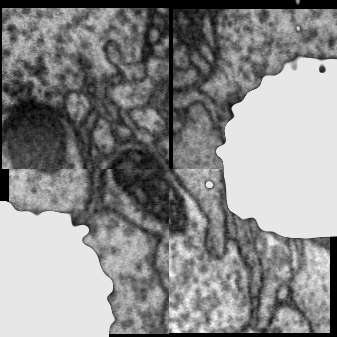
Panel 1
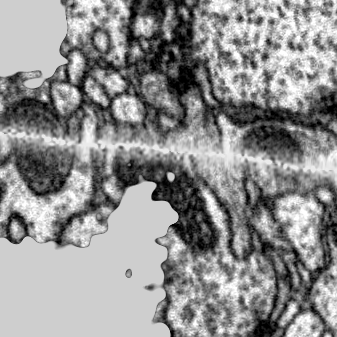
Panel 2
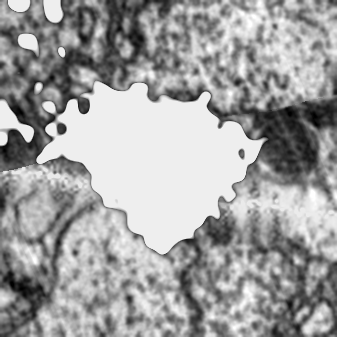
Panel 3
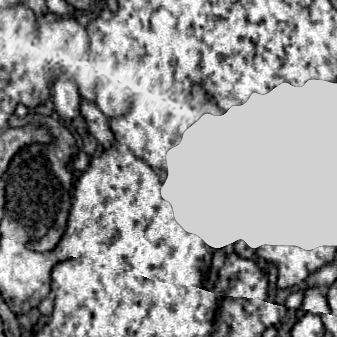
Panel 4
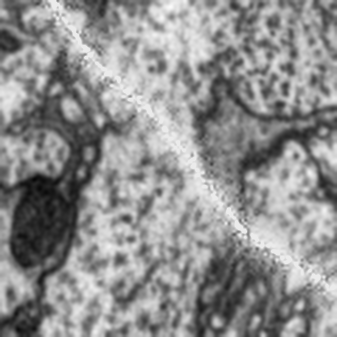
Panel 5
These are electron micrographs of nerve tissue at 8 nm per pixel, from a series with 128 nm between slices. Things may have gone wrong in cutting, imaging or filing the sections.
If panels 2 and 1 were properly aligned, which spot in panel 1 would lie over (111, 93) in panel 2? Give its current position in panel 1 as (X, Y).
(122, 100)

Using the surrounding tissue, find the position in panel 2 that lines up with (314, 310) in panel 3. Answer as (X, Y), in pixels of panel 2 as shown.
(298, 315)

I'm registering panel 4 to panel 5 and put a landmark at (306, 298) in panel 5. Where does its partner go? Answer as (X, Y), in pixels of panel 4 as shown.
(296, 295)

